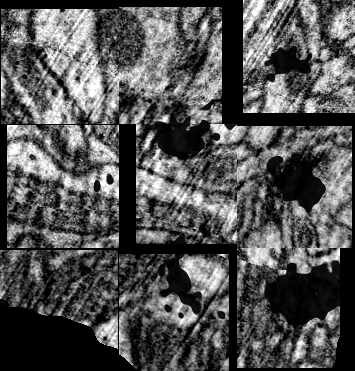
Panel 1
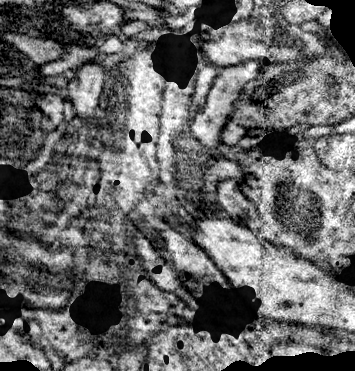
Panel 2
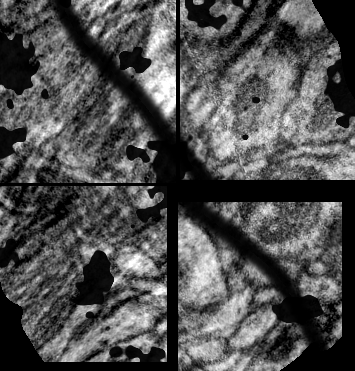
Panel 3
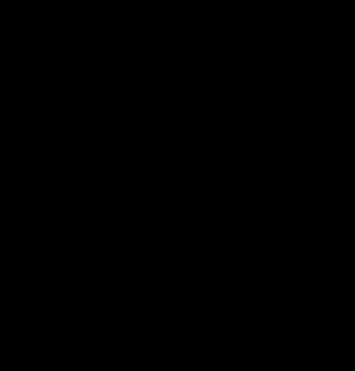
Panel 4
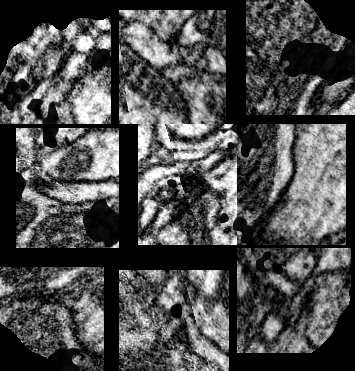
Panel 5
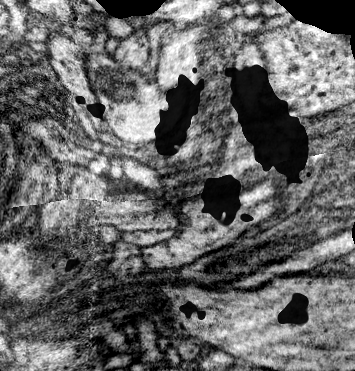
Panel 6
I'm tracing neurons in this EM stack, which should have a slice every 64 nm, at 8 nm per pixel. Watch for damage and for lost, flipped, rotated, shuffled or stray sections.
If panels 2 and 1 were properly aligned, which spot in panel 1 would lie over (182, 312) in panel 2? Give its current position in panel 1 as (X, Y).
(13, 110)

